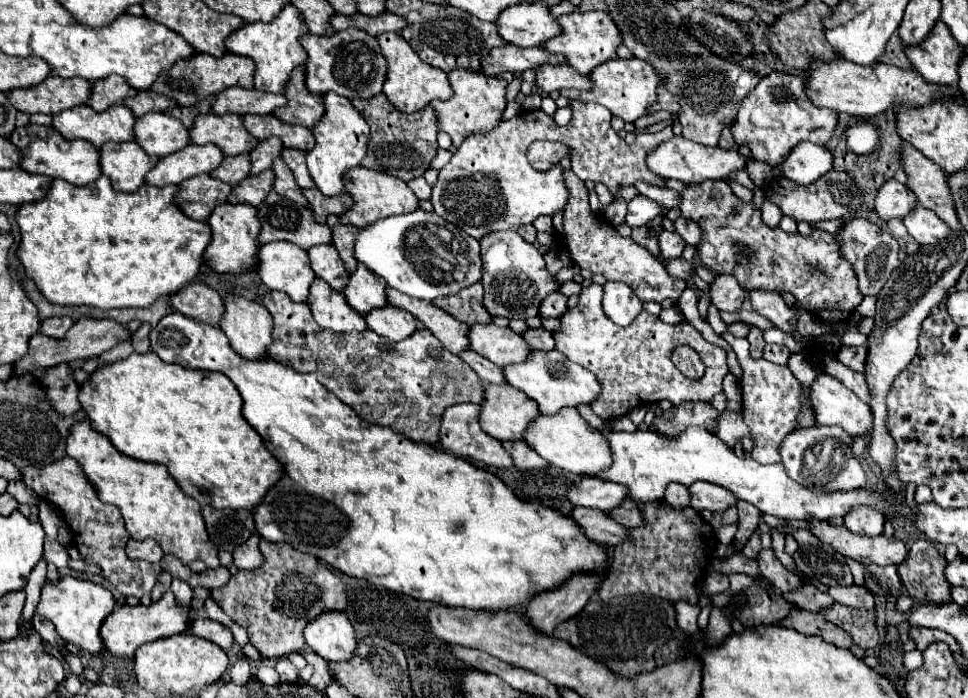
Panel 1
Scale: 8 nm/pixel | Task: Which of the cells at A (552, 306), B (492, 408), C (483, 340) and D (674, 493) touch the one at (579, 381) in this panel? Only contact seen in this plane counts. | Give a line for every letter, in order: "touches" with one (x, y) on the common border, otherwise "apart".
A: apart
B: touches (526, 394)
C: touches (517, 362)
D: apart

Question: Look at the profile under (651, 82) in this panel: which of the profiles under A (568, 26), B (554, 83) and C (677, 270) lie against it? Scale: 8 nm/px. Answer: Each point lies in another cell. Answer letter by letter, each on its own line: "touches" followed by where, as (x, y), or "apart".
A: touches (600, 63)
B: touches (578, 89)
C: apart

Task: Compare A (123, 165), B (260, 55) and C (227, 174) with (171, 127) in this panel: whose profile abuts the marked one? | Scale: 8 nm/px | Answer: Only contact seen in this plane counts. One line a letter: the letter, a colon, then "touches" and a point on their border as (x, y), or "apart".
A: touches (145, 151)
B: apart
C: apart

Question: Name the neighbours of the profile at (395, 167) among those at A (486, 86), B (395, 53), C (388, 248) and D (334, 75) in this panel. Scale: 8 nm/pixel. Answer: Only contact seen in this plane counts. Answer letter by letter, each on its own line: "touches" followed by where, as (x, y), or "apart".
A: touches (434, 116)
B: touches (400, 109)
C: apart
D: touches (366, 97)

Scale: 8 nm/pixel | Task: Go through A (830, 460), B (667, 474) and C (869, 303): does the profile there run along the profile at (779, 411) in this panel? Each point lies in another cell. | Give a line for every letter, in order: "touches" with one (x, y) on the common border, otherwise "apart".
A: touches (781, 444)
B: touches (762, 463)
C: apart

